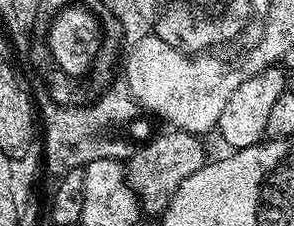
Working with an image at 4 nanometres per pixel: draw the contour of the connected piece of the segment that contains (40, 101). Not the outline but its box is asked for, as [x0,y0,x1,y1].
[33,86,141,177]

